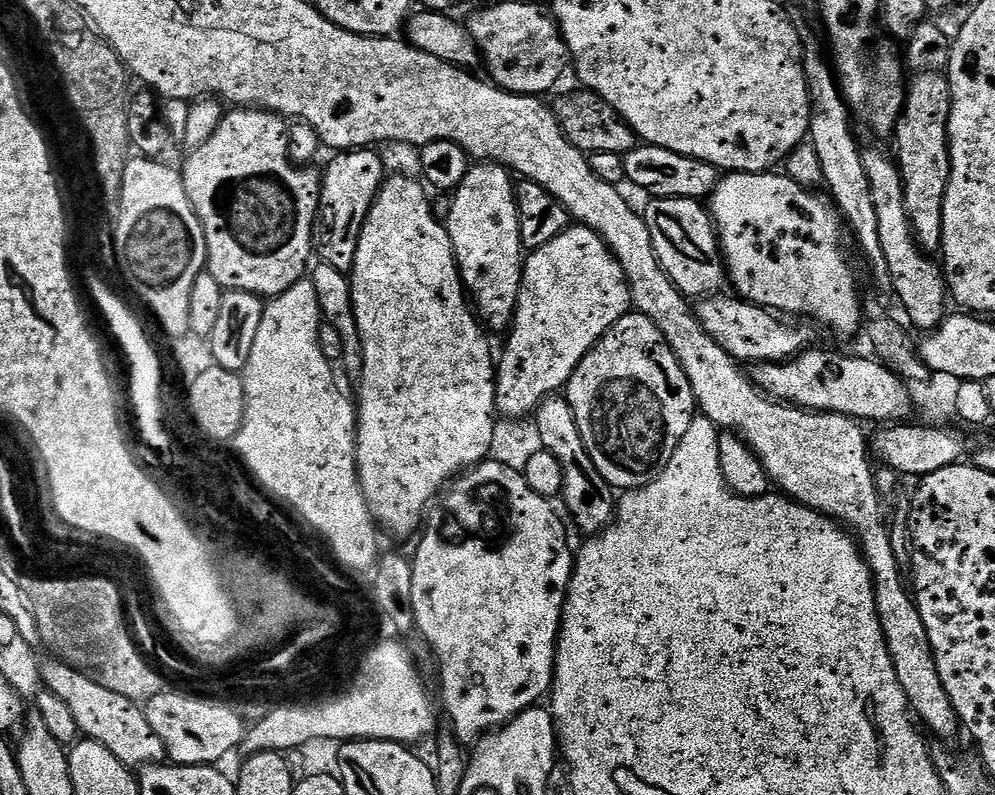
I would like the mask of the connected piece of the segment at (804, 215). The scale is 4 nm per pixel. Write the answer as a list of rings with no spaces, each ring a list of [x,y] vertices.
[[[775,171],[767,172],[730,172],[721,175],[716,181],[716,188],[710,197],[710,215],[716,226],[716,234],[720,241],[722,264],[726,269],[727,279],[736,287],[735,295],[739,299],[747,300],[750,304],[757,304],[759,308],[766,308],[776,314],[789,312],[792,318],[807,318],[809,321],[821,324],[829,328],[836,336],[852,336],[860,328],[860,292],[856,289],[856,272],[844,253],[844,236],[846,240],[846,228],[842,223],[842,217],[835,207],[823,195],[815,191],[798,186],[789,176],[777,174]]]

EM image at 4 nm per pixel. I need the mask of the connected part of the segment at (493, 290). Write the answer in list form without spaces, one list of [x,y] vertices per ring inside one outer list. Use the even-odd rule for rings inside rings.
[[[491,162],[469,167],[464,181],[451,193],[446,227],[465,293],[470,297],[479,319],[489,329],[492,327],[494,331],[503,333],[516,314],[526,259],[525,249],[520,243],[513,173],[504,165]]]

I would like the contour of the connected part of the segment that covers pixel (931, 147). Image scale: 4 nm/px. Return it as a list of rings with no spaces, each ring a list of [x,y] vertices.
[[[922,72],[913,75],[906,84],[904,108],[900,111],[900,121],[897,122],[894,133],[894,159],[904,183],[906,214],[910,218],[910,226],[916,240],[929,254],[941,251],[944,195],[952,169],[948,149],[951,101],[948,78],[944,72]]]

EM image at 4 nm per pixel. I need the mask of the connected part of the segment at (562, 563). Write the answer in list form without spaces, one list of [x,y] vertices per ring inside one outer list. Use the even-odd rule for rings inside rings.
[[[489,458],[477,464],[475,468],[467,469],[459,479],[449,483],[426,513],[426,523],[419,533],[420,545],[416,548],[416,557],[412,556],[410,560],[413,572],[412,612],[415,631],[424,635],[423,643],[435,656],[438,681],[440,680],[440,696],[444,699],[444,708],[449,716],[447,719],[451,723],[457,741],[475,742],[481,736],[504,727],[518,713],[539,705],[543,701],[540,699],[543,696],[545,699],[549,695],[552,675],[556,669],[556,640],[560,637],[560,619],[564,613],[564,599],[570,586],[574,563],[573,549],[568,549],[564,526],[560,522],[559,514],[552,509],[552,504],[553,501],[549,497],[540,496],[534,490],[530,490],[523,471],[500,465],[499,462]]]

